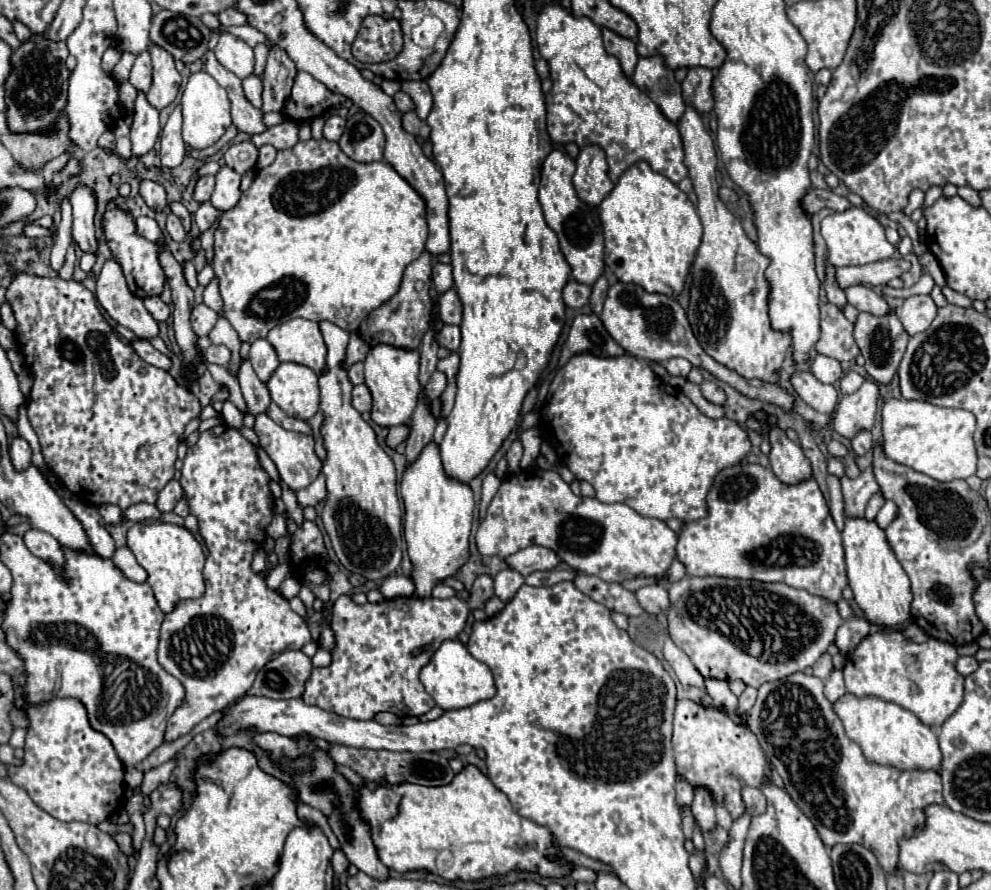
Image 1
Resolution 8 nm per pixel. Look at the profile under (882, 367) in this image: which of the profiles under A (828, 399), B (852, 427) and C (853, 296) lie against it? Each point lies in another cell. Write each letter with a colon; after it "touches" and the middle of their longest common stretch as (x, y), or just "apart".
A: apart
B: touches (874, 380)
C: touches (874, 314)

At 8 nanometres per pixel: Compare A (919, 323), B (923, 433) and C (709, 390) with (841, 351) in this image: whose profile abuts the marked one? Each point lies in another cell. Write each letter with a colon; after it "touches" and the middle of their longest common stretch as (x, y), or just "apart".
A: apart
B: apart
C: apart

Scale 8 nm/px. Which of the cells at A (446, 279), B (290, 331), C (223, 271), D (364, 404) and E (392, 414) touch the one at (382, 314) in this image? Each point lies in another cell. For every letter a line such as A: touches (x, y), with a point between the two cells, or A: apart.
A: touches (431, 273)
B: apart
C: touches (400, 284)
D: apart
E: touches (394, 345)

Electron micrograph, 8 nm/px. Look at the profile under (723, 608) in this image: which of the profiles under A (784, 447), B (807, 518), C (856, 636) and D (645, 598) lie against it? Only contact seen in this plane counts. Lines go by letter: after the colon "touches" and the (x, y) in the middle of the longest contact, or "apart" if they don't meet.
A: apart
B: touches (766, 582)
C: touches (837, 629)
D: touches (668, 599)

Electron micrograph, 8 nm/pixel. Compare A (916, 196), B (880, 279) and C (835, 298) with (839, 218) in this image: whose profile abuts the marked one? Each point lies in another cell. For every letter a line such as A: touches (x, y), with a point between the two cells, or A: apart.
A: apart
B: touches (865, 263)
C: touches (831, 263)

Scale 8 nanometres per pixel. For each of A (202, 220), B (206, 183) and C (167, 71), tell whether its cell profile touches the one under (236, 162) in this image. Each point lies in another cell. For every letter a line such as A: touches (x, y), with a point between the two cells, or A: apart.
A: apart
B: apart
C: apart

